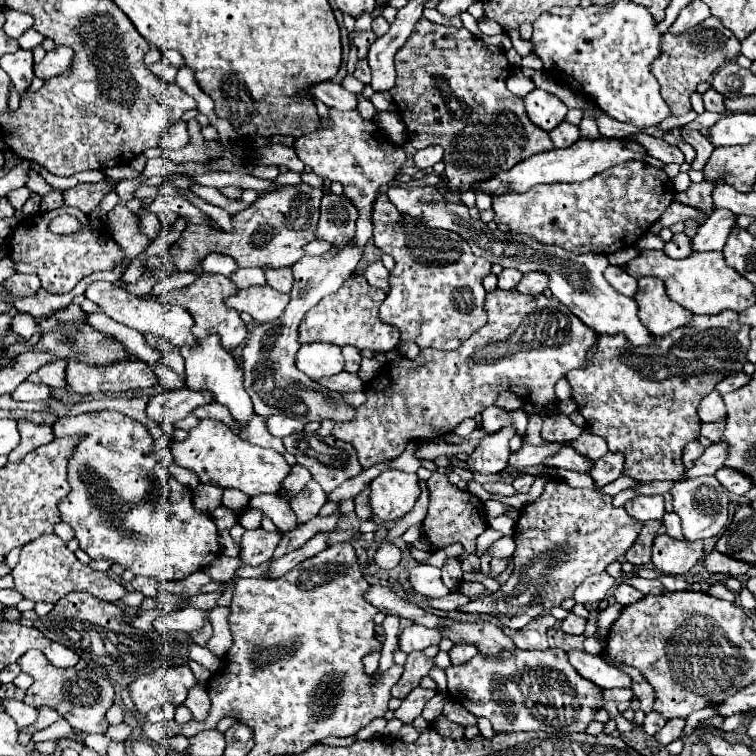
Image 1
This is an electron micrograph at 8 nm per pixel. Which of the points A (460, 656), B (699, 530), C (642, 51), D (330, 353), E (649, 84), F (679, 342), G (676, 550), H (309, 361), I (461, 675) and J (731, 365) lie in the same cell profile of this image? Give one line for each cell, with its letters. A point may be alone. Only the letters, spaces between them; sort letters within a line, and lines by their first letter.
A
B
C E
D H
F J
G
I

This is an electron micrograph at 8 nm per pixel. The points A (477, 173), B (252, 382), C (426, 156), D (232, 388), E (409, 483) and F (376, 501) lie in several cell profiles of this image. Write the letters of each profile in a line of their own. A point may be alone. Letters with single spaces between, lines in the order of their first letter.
A
B
C
D
E F

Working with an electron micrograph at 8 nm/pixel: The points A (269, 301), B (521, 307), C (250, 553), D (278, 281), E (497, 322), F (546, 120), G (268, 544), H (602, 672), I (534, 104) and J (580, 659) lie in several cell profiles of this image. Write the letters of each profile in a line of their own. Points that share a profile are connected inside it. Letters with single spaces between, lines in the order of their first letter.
A
B E
C G
D
F I
H J

